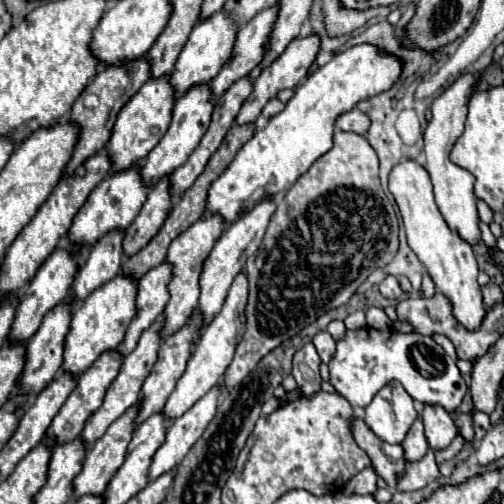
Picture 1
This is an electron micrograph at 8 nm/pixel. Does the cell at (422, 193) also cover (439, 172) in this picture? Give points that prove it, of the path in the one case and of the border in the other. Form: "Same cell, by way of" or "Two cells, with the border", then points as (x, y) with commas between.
Two cells, with the border (427, 169), (431, 178), (436, 204), (446, 224), (464, 242), (473, 246)

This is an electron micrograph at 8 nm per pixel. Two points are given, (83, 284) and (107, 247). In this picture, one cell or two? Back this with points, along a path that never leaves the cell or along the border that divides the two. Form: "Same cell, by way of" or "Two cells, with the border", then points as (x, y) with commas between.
Same cell, by way of (81, 282)

